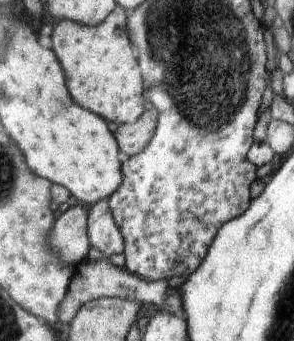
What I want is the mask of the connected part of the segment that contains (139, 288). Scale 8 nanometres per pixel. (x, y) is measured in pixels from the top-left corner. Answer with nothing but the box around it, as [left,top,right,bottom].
[58,257,169,323]

